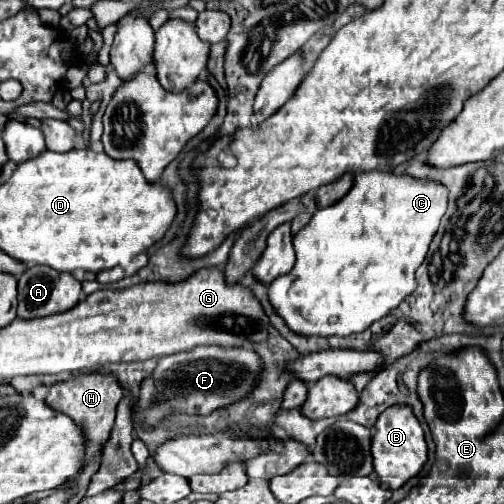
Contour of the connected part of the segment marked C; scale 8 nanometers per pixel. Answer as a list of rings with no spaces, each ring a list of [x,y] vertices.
[[[364,173],[354,177],[354,187],[332,207],[314,213],[306,227],[294,237],[294,269],[270,283],[268,299],[274,311],[296,335],[352,335],[362,333],[374,321],[390,315],[416,289],[414,271],[422,265],[428,245],[446,213],[448,189],[434,181],[422,181],[394,173]]]

